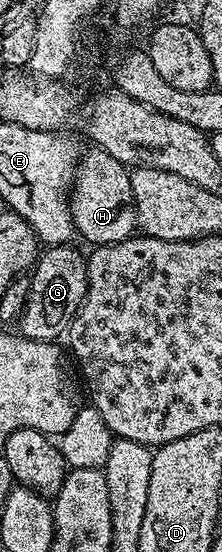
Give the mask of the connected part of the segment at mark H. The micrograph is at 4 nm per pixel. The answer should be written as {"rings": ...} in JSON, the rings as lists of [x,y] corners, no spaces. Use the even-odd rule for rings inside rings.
{"rings":[[[97,148],[83,153],[74,170],[74,185],[70,188],[70,218],[74,221],[77,237],[87,238],[94,246],[107,246],[113,242],[123,242],[126,238],[135,237],[138,226],[138,214],[134,211],[134,197],[130,183],[131,171],[120,160],[108,156],[108,152]]]}

